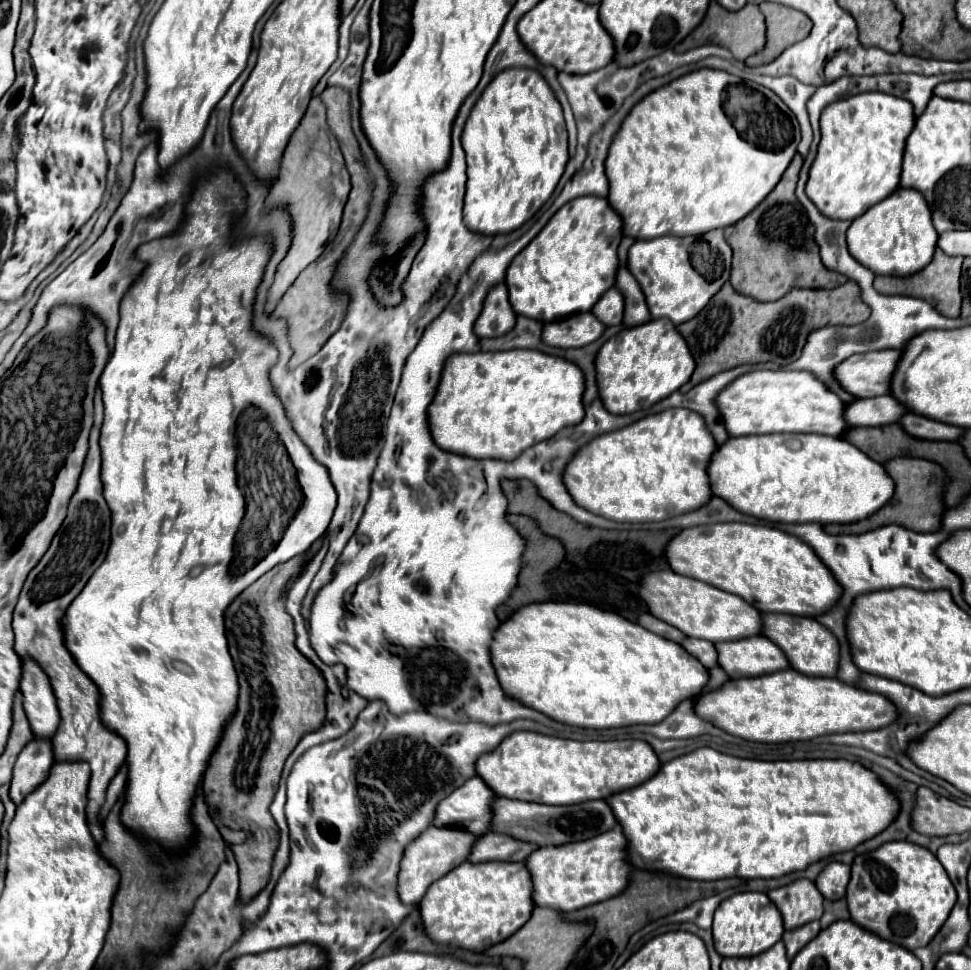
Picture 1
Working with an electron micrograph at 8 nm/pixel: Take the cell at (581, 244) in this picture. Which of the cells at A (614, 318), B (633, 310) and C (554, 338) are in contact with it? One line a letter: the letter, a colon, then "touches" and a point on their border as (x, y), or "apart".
A: touches (600, 297)
B: touches (616, 274)
C: touches (566, 317)

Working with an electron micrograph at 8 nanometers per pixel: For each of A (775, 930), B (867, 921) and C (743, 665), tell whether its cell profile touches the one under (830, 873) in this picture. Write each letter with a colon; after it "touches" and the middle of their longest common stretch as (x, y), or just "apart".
A: apart
B: touches (848, 881)
C: apart

